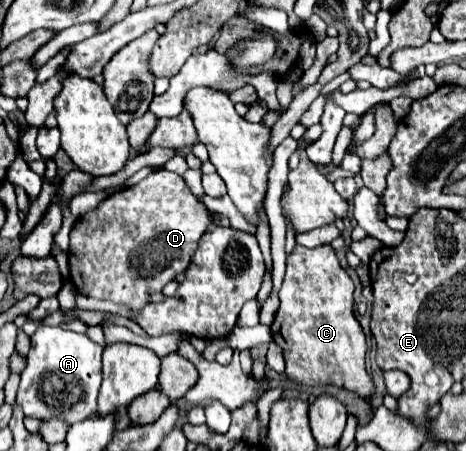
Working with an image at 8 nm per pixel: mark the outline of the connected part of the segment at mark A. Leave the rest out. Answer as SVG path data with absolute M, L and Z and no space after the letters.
M46 325L38 327L36 333L32 335L28 365L20 375L16 405L22 407L26 417L38 417L38 419L58 417L68 425L92 417L96 413L96 397L102 383L102 351L104 347L94 343L86 333L76 333L64 327L46 327Z

